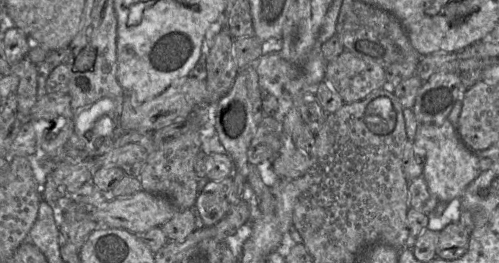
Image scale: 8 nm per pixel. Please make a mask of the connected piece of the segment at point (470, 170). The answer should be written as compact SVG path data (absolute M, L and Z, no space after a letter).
M446 119L441 125L418 125L414 145L423 157L423 174L428 189L439 202L450 202L462 195L480 173L478 155L459 137L456 127Z

